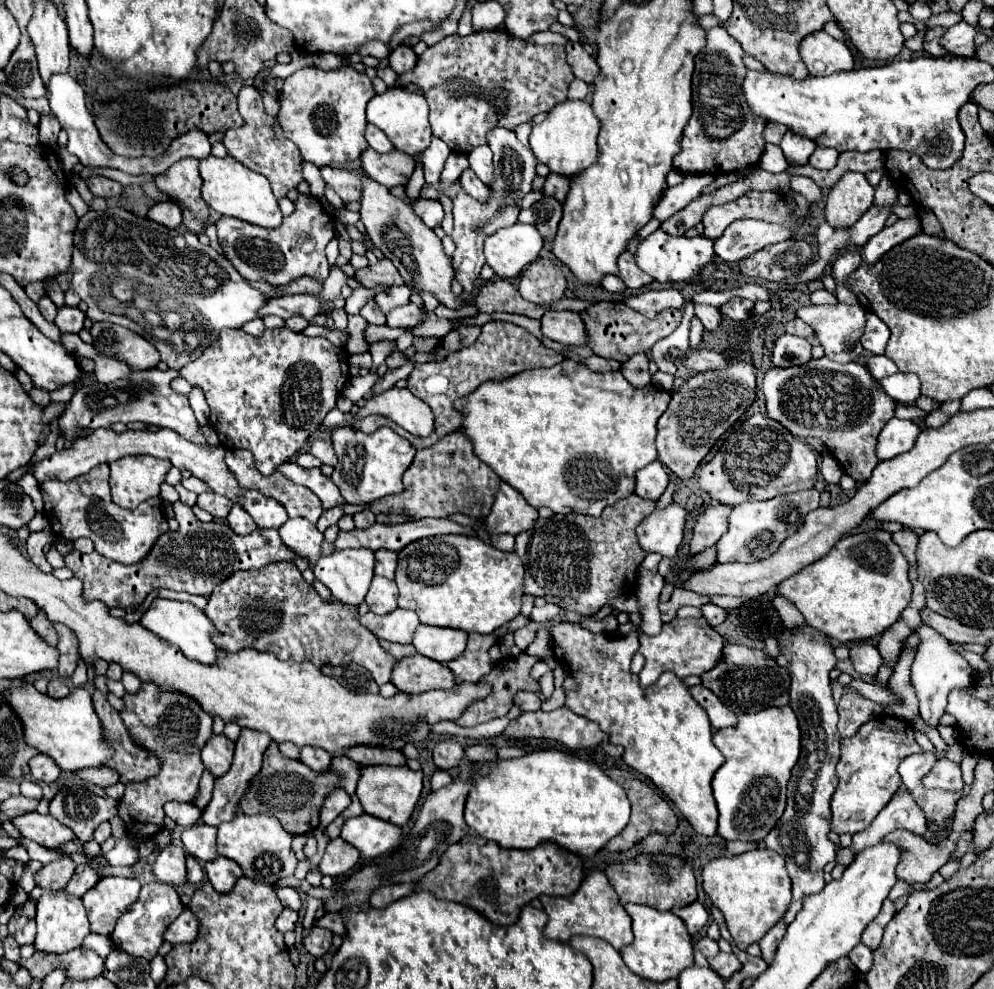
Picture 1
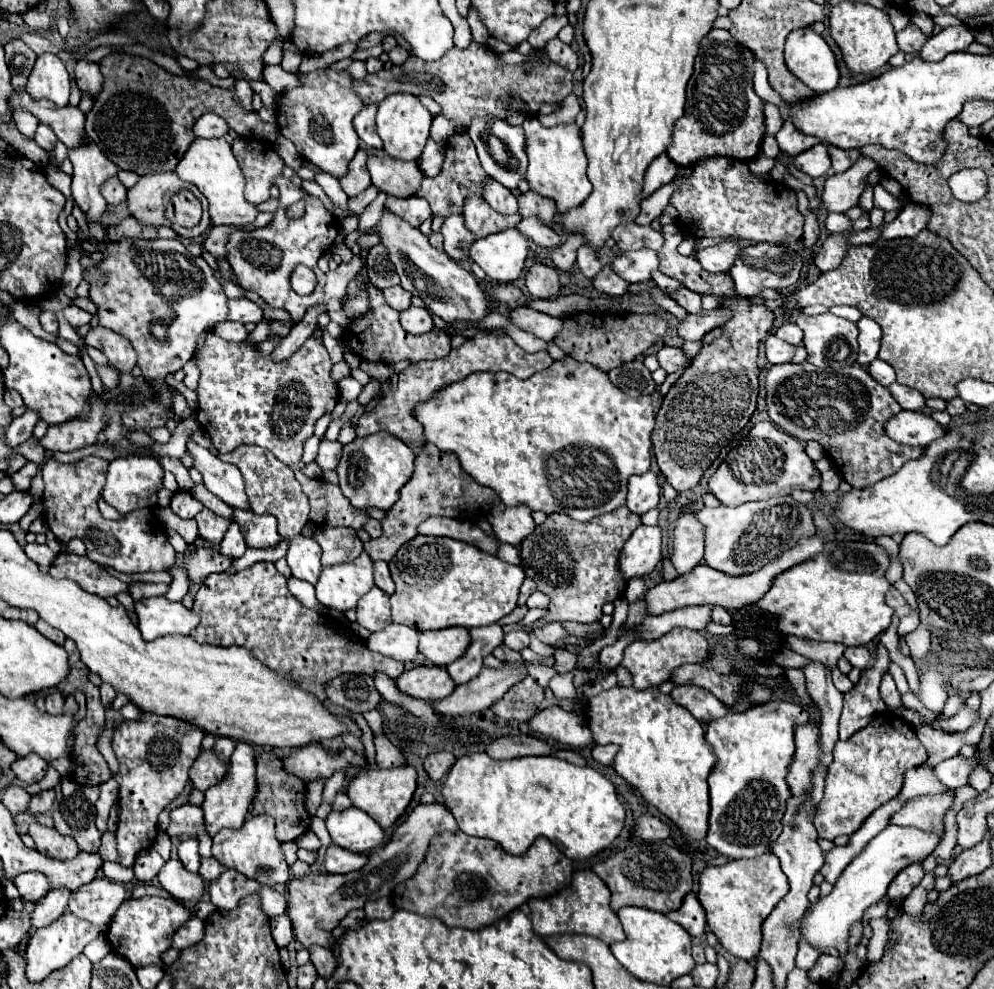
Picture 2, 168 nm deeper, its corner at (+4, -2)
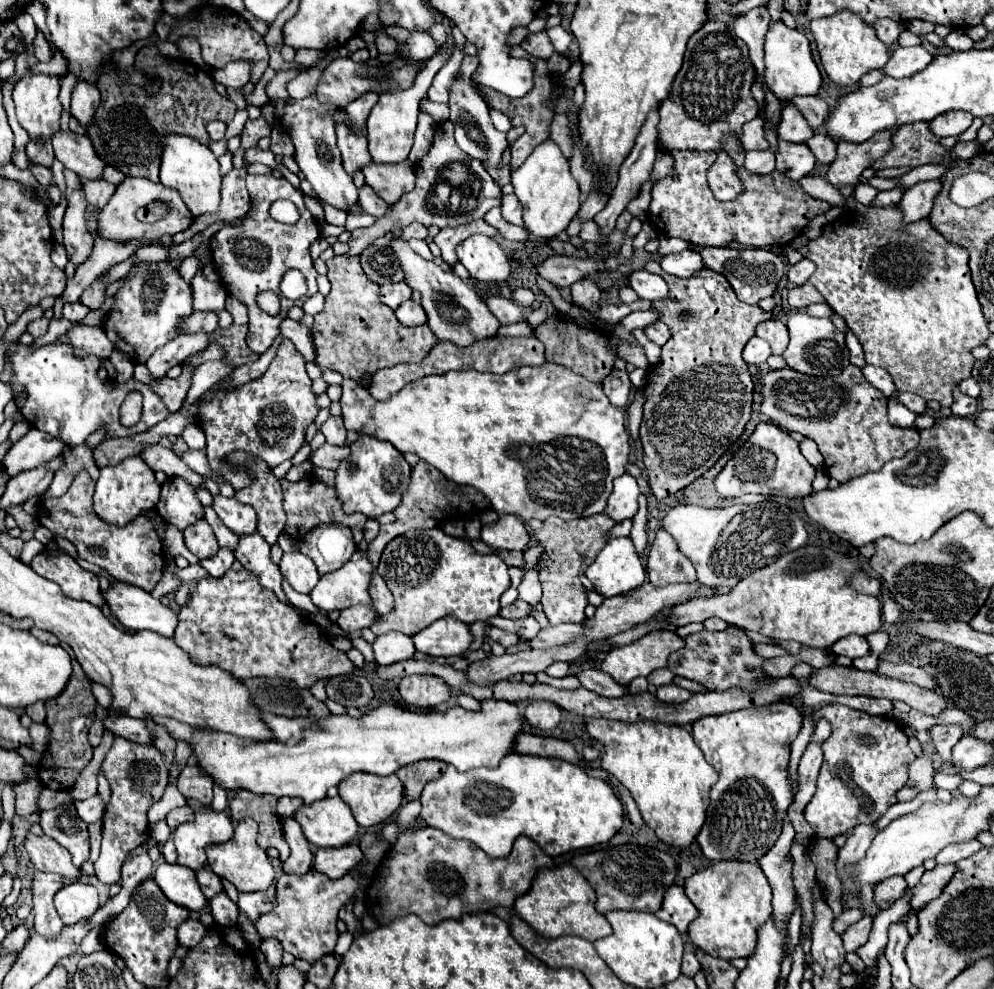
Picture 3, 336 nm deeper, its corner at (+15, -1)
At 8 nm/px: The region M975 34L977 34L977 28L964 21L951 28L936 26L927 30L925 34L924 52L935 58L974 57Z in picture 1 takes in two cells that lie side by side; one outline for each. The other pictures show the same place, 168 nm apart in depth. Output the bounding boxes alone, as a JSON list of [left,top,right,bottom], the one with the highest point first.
[[940,21,977,58],[923,26,954,58]]

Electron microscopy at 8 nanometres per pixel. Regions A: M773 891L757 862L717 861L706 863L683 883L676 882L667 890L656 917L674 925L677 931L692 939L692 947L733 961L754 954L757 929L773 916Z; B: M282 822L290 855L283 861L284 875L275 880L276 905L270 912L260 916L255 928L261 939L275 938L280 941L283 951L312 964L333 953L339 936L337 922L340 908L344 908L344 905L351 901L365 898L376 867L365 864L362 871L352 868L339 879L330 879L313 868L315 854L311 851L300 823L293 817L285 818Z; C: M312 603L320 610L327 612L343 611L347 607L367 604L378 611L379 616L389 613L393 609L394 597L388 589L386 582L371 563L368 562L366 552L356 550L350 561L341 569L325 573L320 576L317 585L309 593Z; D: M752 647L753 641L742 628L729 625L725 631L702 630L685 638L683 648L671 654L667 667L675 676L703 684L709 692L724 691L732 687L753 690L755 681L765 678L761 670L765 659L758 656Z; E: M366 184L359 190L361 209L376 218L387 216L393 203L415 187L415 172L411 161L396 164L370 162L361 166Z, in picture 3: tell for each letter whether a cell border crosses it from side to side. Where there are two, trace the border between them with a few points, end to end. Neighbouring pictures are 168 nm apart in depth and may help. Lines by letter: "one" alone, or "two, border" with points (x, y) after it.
A: two, border (682, 883), (685, 895), (696, 909), (696, 915), (687, 926), (686, 934)
B: two, border (312, 868), (301, 873), (285, 872)
C: two, border (375, 570), (370, 574), (368, 584), (371, 604)
D: one
E: two, border (367, 183), (380, 198), (392, 204)

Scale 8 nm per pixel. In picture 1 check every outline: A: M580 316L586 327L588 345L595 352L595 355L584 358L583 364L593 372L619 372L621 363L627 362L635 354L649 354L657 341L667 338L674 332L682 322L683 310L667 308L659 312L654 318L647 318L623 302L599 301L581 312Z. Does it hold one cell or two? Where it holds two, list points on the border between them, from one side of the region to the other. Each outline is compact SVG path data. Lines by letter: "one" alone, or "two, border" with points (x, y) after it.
A: two, border (595, 355), (616, 359), (620, 363)

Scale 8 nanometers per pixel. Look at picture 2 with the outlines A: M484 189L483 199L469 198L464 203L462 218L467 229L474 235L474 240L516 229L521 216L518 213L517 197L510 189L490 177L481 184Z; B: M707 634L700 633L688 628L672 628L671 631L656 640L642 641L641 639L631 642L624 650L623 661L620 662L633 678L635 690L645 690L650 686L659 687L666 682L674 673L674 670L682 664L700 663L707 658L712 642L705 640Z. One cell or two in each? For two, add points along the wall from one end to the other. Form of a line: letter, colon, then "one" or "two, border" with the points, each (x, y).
A: two, border (486, 201), (499, 213), (517, 213)
B: one

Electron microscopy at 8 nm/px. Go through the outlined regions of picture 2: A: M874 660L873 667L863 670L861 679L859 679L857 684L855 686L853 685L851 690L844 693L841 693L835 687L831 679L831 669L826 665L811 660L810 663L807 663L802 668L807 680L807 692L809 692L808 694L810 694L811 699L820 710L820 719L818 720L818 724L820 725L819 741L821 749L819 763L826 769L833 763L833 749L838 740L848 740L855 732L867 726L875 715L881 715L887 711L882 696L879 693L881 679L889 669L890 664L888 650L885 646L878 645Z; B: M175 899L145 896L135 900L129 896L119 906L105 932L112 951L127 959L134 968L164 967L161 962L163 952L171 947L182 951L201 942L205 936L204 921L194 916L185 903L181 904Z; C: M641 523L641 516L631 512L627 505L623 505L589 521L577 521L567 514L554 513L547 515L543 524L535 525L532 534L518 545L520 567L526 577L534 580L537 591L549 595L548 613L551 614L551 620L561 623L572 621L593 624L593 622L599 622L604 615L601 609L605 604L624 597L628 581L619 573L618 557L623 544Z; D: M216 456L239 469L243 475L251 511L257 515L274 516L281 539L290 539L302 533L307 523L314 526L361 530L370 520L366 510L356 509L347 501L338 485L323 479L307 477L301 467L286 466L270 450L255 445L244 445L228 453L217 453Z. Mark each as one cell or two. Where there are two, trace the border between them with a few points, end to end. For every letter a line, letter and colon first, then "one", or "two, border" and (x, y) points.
A: two, border (844, 693), (837, 722), (837, 736), (839, 739)
B: two, border (192, 914), (174, 932), (171, 938), (172, 946)
C: one
D: two, border (294, 468), (295, 478), (308, 500), (308, 522)

